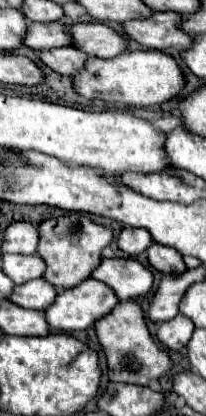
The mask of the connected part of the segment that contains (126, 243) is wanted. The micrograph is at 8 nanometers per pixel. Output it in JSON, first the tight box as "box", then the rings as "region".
{"box":[117,228,153,256],"region":[[[123,228],[123,232],[119,234],[117,244],[119,244],[119,248],[121,248],[125,254],[137,256],[137,254],[145,252],[153,242],[151,242],[151,234],[147,234],[147,230]]]}

